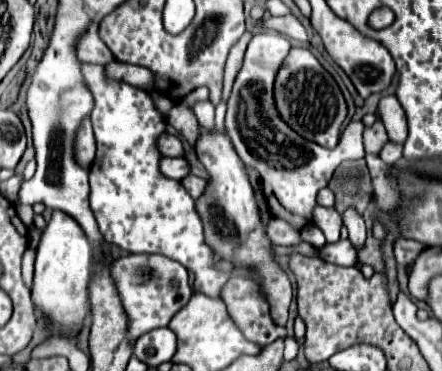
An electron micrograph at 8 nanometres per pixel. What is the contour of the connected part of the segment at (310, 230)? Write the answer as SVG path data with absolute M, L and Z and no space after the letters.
M307 224L305 228L301 228L301 238L307 240L315 248L321 248L325 244L325 236L323 236L323 232L315 224Z

